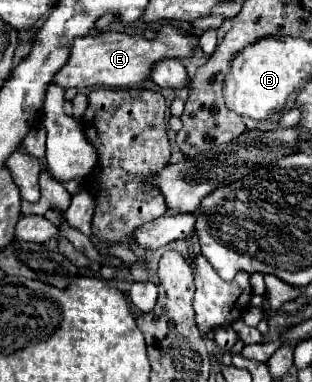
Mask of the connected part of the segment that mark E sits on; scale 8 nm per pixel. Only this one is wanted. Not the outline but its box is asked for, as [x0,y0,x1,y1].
[55,26,199,88]

